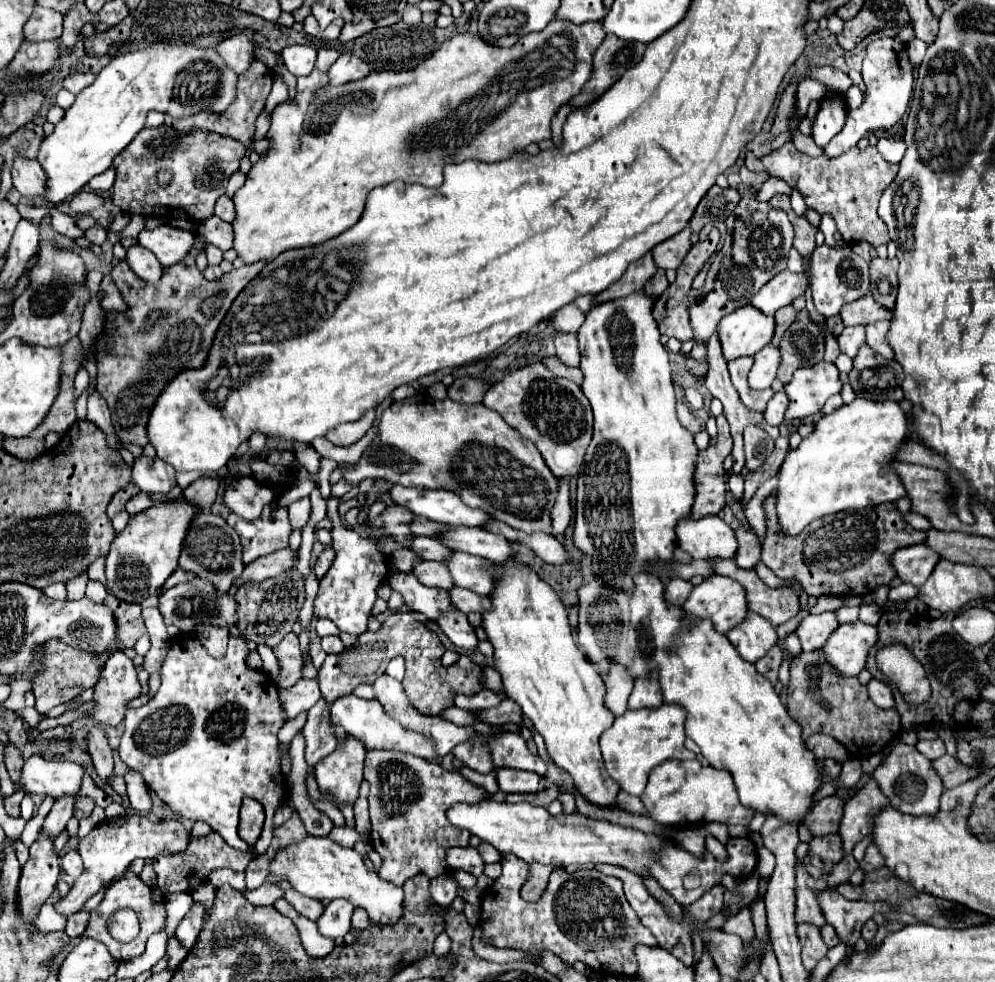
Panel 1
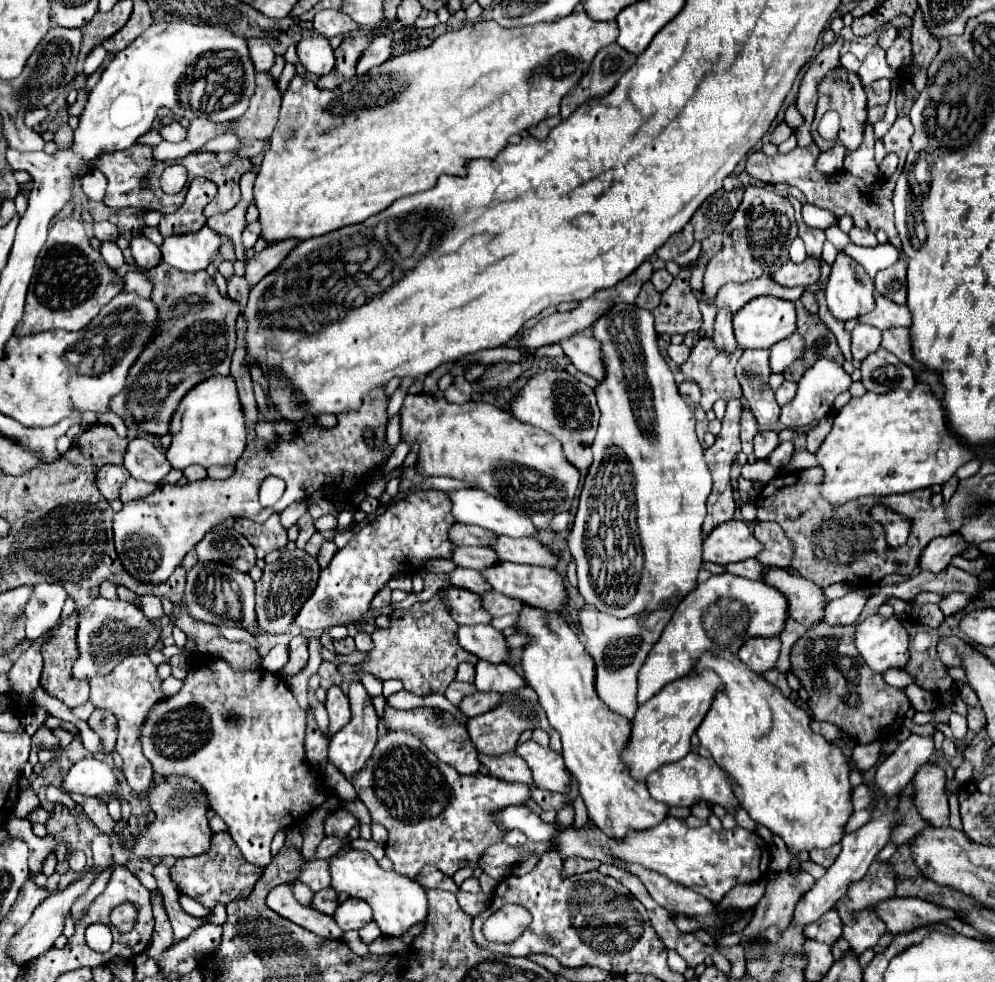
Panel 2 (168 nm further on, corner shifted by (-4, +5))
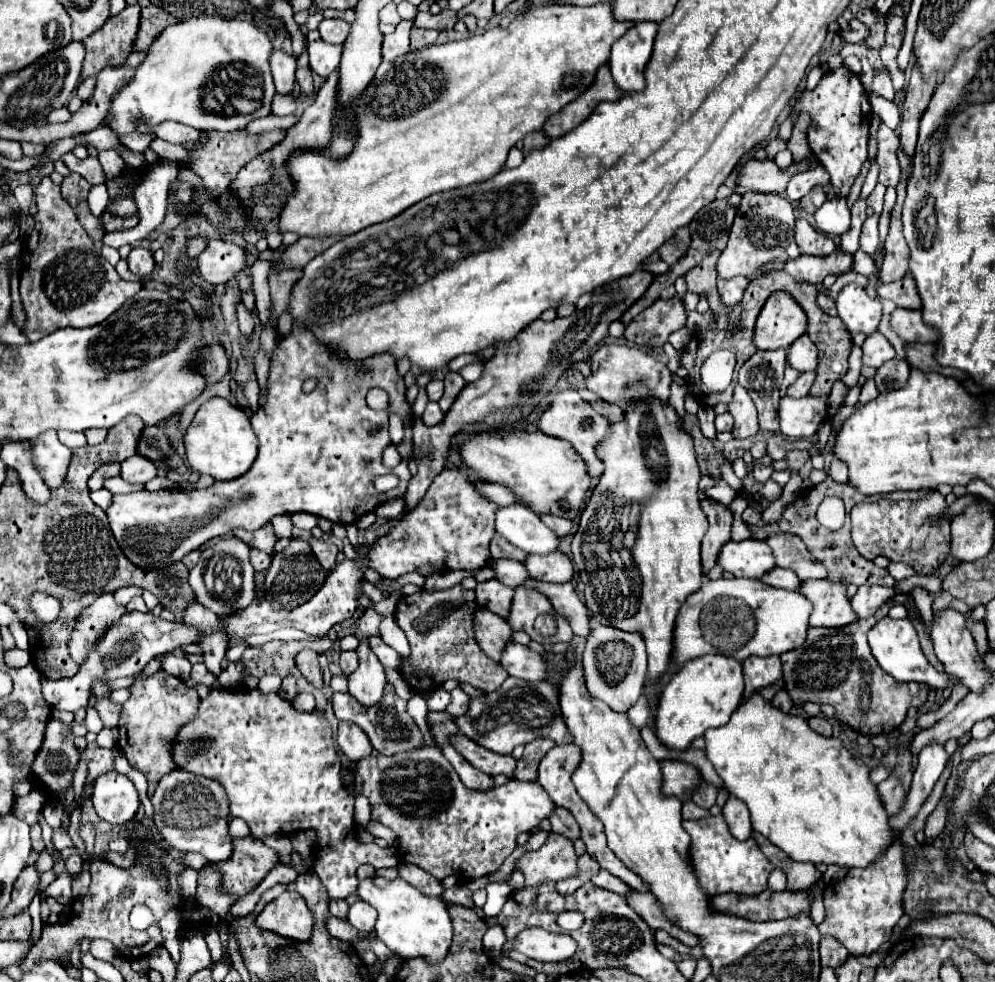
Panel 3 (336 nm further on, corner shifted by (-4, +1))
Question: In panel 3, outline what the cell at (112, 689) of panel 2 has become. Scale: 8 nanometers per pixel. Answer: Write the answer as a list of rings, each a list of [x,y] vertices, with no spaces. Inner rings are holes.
[[[159,671],[149,679],[137,681],[131,685],[131,697],[123,705],[123,713],[119,719],[119,747],[127,755],[129,763],[143,771],[149,779],[149,795],[155,791],[159,779],[169,771],[175,771],[177,765],[173,763],[171,749],[177,741],[177,731],[197,715],[199,707],[199,693],[187,687],[181,679]]]

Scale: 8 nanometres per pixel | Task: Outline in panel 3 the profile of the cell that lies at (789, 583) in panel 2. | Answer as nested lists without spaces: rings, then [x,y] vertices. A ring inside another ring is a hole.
[[[809,579],[801,583],[801,593],[815,605],[809,625],[811,627],[845,627],[857,621],[845,583],[833,583],[827,579]]]

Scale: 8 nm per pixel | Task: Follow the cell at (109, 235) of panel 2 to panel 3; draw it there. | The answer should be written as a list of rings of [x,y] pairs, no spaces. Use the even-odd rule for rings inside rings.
[[[161,159],[159,163],[153,163],[149,171],[143,175],[145,181],[135,189],[139,217],[141,217],[139,225],[129,231],[105,233],[103,245],[117,249],[121,245],[135,245],[137,241],[143,241],[157,225],[161,225],[167,207],[167,189],[171,181],[177,179],[177,173],[179,173],[179,165],[175,161]]]

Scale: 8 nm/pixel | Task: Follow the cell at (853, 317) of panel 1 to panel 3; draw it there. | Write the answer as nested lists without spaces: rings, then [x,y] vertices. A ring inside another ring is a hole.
[[[895,309],[893,317],[891,317],[891,327],[895,329],[895,333],[909,343],[927,343],[939,341],[939,331],[931,325],[923,323],[921,311],[911,311],[911,309]]]

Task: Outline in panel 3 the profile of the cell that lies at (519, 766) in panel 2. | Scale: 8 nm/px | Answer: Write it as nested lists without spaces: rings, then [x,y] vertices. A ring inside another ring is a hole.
[[[457,733],[453,735],[453,747],[457,747],[457,751],[479,771],[487,773],[487,775],[507,775],[511,777],[513,775],[513,769],[515,769],[515,759],[511,755],[497,755],[497,753],[491,753],[491,751],[485,751],[481,745],[473,743],[471,739],[467,739],[465,735]]]

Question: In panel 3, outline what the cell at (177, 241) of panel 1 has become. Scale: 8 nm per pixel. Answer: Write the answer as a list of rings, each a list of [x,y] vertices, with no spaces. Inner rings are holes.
[[[211,239],[207,249],[199,255],[199,273],[213,285],[229,283],[245,267],[247,267],[245,249],[231,241]]]

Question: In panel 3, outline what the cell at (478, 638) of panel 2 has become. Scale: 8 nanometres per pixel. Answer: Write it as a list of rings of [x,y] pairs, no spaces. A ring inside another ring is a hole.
[[[507,643],[501,665],[507,669],[509,675],[527,679],[527,681],[545,681],[549,677],[547,665],[543,655],[531,651],[529,647],[523,647],[519,643]]]

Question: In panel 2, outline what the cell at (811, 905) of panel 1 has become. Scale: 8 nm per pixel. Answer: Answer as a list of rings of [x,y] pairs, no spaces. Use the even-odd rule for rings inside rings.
[[[831,907],[829,913],[825,913],[821,919],[817,919],[817,923],[809,923],[809,927],[805,927],[805,935],[809,939],[817,939],[821,943],[831,945],[835,939],[841,937],[841,927],[843,927],[843,921],[841,921],[837,909]]]

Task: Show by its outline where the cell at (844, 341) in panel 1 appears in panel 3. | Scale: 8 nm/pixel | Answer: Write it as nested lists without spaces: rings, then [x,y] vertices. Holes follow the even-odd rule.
[[[879,331],[869,335],[863,345],[863,365],[881,367],[881,363],[887,363],[889,359],[895,359],[893,345]]]

